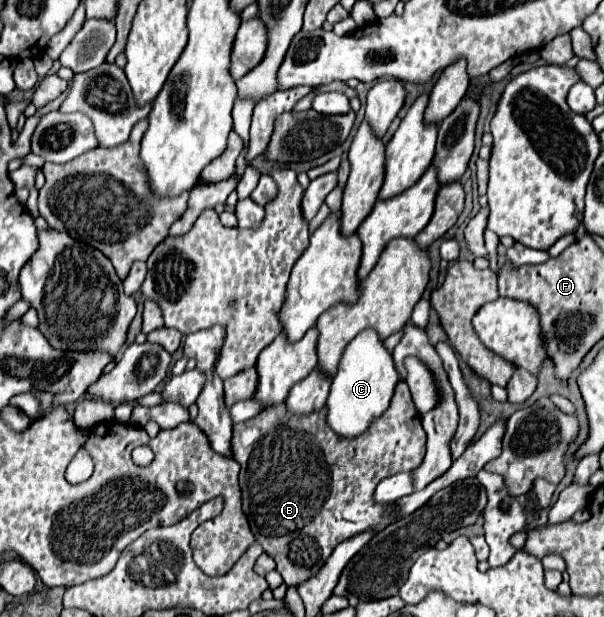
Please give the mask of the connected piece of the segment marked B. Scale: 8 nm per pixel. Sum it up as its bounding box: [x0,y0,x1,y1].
[230,384,426,586]

